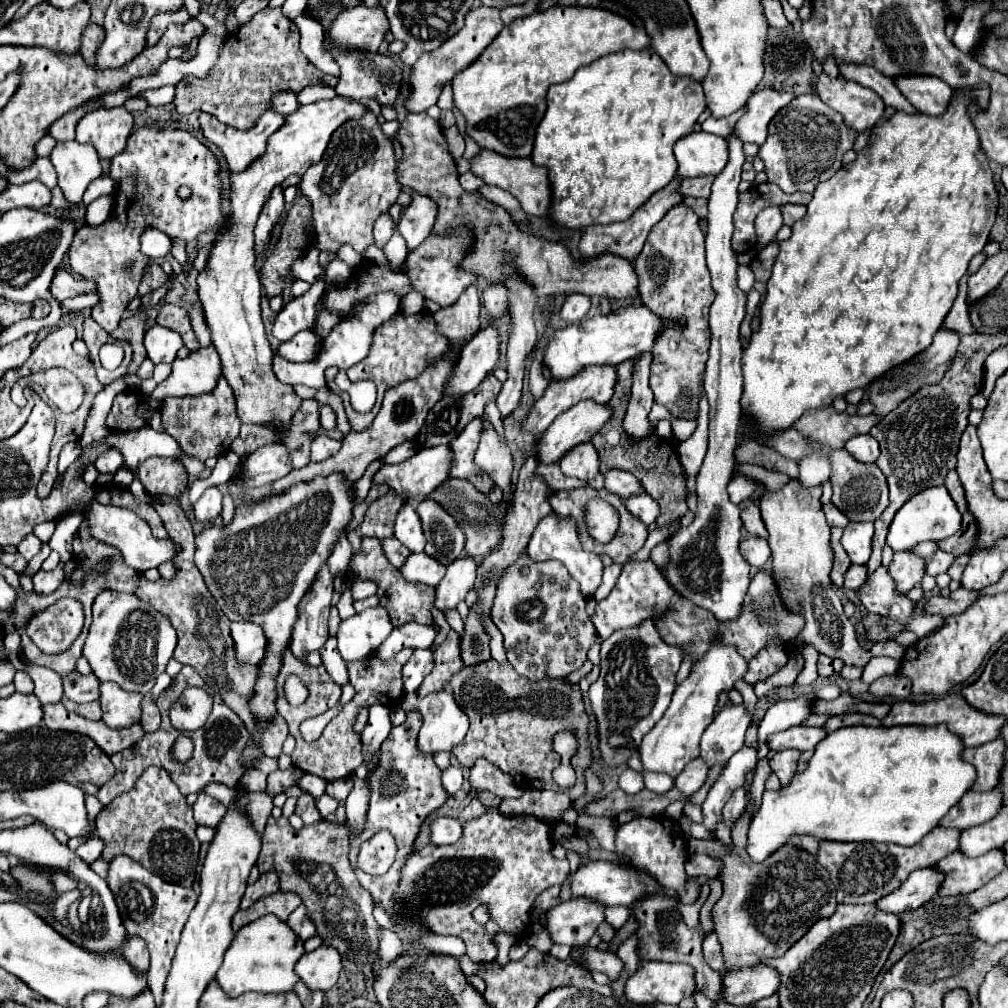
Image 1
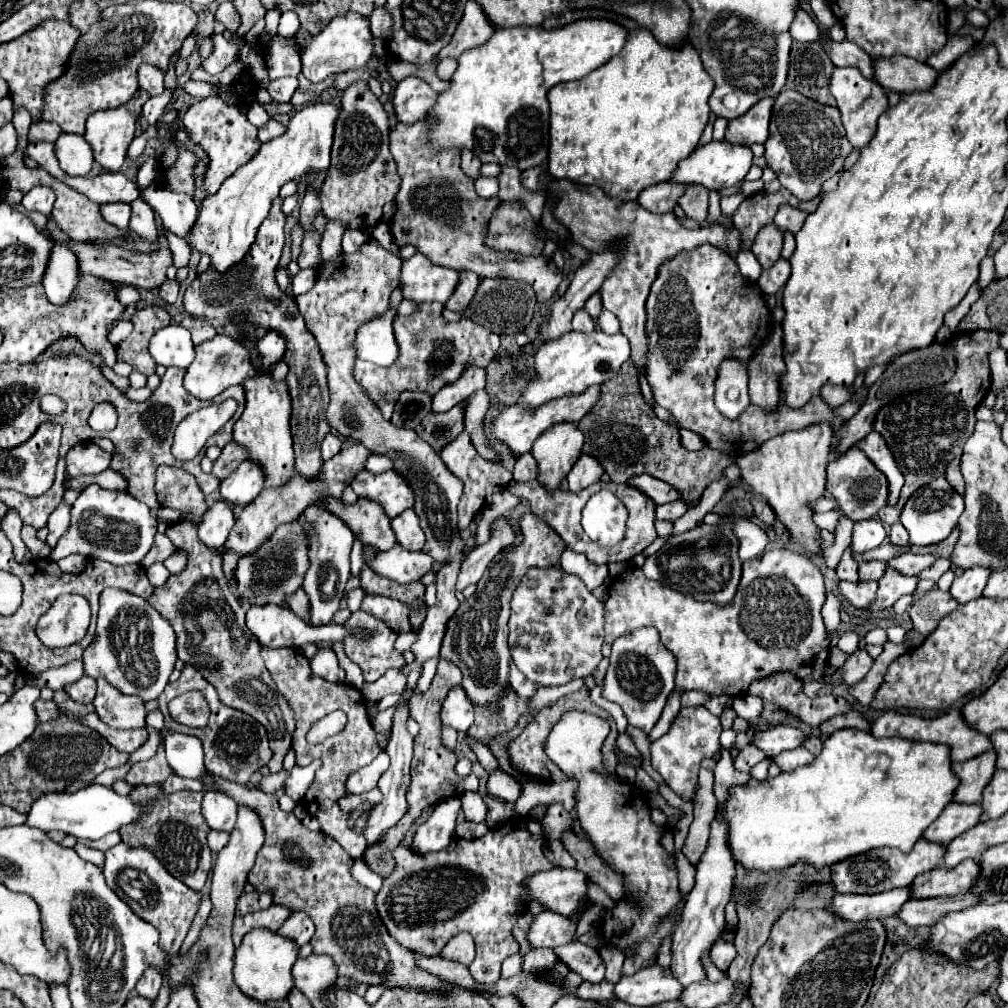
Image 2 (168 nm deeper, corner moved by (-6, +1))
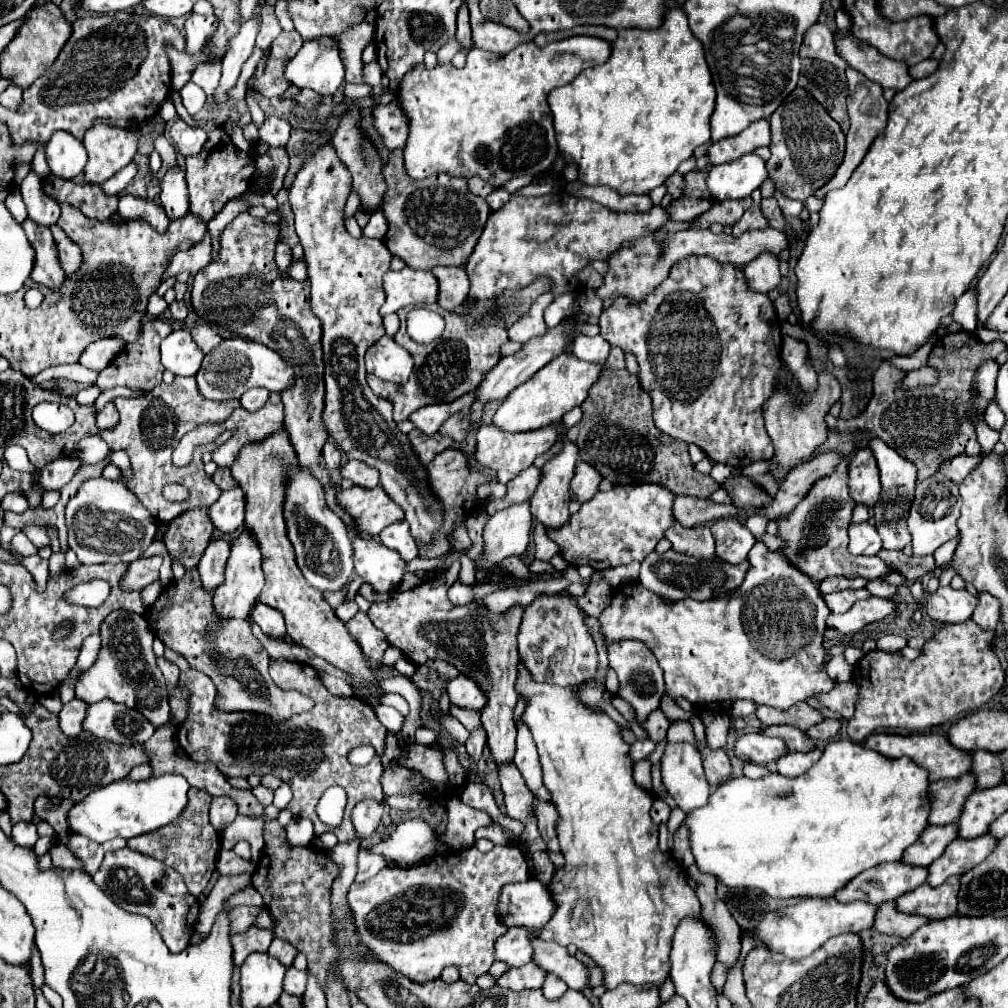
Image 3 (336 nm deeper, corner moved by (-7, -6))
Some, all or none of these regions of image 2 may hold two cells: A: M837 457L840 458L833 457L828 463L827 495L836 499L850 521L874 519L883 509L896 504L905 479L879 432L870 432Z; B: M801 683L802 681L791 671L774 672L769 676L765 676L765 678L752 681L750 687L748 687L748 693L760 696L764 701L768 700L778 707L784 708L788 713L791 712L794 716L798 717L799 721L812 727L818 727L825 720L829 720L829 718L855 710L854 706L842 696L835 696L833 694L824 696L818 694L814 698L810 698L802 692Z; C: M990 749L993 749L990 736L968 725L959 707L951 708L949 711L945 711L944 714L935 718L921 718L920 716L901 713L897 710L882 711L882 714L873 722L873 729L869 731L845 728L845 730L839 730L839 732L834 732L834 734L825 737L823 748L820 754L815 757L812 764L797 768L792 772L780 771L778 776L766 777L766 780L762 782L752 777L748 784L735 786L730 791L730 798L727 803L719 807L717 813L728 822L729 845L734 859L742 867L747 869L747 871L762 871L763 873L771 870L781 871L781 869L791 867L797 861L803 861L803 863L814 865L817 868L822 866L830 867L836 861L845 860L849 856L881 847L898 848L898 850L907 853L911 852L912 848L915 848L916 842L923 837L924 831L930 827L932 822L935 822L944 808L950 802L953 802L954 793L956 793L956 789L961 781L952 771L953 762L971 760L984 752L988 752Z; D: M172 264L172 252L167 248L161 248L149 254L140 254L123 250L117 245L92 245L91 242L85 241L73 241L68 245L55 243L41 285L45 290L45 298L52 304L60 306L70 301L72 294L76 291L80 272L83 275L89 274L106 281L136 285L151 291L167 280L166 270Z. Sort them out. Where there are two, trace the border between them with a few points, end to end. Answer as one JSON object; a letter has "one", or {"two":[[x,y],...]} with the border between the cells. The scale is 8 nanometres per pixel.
{"A":{"two":[[854,445],[887,479],[889,484],[889,505]]},"B":"one","C":{"two":[[868,731],[876,737],[898,736],[945,743],[949,747],[949,756],[952,763]]},"D":{"two":[[68,244],[68,247],[76,257],[78,268],[81,271]]}}

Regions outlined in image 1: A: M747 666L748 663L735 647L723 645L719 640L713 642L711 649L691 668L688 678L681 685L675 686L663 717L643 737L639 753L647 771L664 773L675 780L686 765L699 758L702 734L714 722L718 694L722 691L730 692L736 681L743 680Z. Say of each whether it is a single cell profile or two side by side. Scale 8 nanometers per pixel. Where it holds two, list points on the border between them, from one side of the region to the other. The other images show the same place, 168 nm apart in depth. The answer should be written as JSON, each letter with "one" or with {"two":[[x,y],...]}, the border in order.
{"A":"one"}

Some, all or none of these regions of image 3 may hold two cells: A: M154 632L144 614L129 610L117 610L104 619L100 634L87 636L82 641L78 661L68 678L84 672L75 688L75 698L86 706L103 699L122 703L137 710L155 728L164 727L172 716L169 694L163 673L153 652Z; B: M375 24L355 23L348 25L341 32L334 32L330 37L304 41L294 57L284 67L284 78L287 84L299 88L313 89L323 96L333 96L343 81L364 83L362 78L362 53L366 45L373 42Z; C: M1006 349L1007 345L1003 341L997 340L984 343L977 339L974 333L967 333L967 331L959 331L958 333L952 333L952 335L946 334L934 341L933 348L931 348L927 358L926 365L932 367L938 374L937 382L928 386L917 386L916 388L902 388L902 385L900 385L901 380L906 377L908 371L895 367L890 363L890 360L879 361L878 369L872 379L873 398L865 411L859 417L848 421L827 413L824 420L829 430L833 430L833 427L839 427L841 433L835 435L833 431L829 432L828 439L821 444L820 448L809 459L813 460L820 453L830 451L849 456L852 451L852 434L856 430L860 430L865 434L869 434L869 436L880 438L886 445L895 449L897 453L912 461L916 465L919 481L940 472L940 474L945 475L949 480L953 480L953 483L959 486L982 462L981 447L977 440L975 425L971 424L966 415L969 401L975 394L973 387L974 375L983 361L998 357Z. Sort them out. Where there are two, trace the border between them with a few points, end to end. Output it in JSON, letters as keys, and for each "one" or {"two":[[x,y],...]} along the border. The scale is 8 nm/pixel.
{"A":{"two":[[100,634],[100,649],[95,661],[84,672]]},"B":{"two":[[332,36],[331,38],[336,44],[345,71],[344,80]]},"C":{"two":[[980,456],[963,453],[952,455],[939,467],[939,471]]}}

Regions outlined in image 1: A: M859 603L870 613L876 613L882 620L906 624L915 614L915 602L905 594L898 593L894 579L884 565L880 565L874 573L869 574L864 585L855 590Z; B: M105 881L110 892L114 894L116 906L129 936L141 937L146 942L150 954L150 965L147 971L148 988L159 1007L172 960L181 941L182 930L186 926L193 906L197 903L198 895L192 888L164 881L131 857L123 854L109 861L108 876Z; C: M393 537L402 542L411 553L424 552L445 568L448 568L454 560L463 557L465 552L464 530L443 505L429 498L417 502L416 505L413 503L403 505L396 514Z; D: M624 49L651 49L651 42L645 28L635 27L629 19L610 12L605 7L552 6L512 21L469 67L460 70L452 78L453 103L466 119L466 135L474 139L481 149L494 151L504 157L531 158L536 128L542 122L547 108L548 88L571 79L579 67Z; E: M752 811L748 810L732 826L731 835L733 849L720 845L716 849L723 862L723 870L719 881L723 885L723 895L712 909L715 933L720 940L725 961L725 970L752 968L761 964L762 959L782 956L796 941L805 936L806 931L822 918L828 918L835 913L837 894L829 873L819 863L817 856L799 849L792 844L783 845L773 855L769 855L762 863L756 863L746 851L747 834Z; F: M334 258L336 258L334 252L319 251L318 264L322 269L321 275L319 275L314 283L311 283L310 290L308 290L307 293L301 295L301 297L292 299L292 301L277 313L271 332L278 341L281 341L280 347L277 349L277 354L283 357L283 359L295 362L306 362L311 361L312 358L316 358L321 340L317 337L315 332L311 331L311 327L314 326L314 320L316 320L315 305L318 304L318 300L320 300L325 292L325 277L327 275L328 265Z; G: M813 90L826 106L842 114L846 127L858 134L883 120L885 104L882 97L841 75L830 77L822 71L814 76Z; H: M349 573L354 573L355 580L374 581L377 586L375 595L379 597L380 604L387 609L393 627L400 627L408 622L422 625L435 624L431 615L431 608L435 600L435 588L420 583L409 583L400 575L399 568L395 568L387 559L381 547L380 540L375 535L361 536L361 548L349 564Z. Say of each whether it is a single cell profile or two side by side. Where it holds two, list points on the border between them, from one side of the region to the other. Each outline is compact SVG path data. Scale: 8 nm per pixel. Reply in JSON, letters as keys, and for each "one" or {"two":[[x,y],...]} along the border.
{"A":"one","B":"one","C":{"two":[[416,505],[414,507],[415,512],[419,518],[426,542],[423,548],[424,551]]},"D":"one","E":"one","F":{"two":[[310,330],[301,330],[292,338],[281,342]]},"G":"one","H":"one"}

